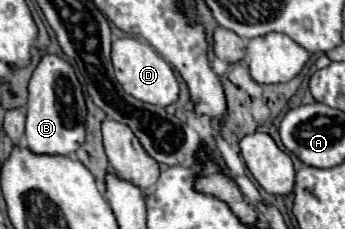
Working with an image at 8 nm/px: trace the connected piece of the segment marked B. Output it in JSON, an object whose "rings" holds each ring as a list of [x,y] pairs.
{"rings":[[[56,55],[42,57],[30,79],[28,117],[26,117],[26,147],[36,155],[72,155],[84,143],[86,103],[82,83],[72,65]]]}

